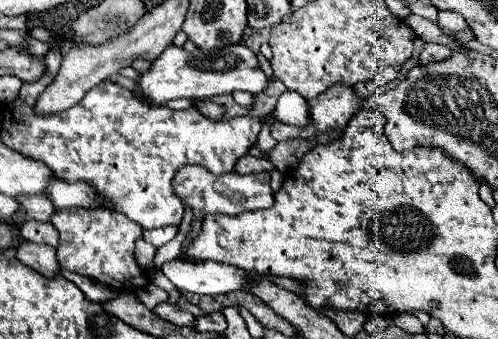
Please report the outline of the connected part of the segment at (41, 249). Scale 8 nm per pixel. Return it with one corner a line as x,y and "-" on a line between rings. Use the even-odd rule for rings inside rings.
24,240
16,248
16,258
46,278
52,278
58,274
58,260
52,246

